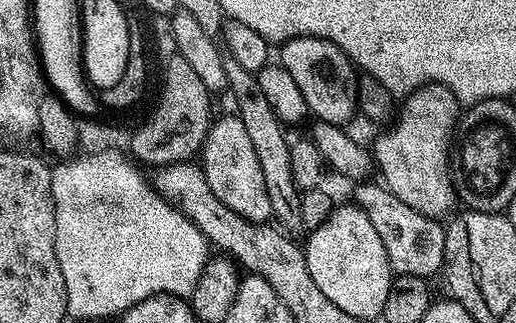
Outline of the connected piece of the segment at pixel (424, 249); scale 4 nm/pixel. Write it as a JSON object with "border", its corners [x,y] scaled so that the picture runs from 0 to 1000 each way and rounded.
{"border":[[[696,563],[682,616],[698,647],[705,647],[705,659],[713,659],[713,684],[721,684],[729,721],[736,721],[758,839],[771,851],[804,851],[824,867],[831,867],[833,851],[847,839],[851,848],[860,827],[862,700],[843,669],[814,659],[798,647],[798,635],[783,635],[783,622],[775,622],[775,610],[760,601],[738,563],[717,563]]]}

